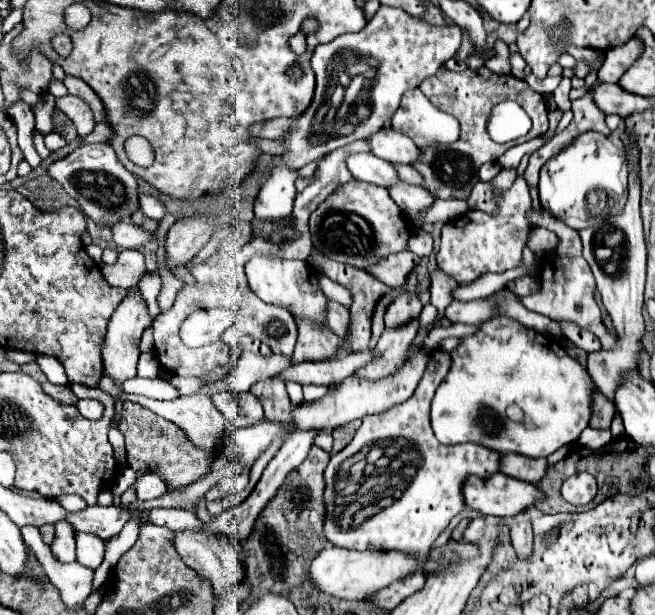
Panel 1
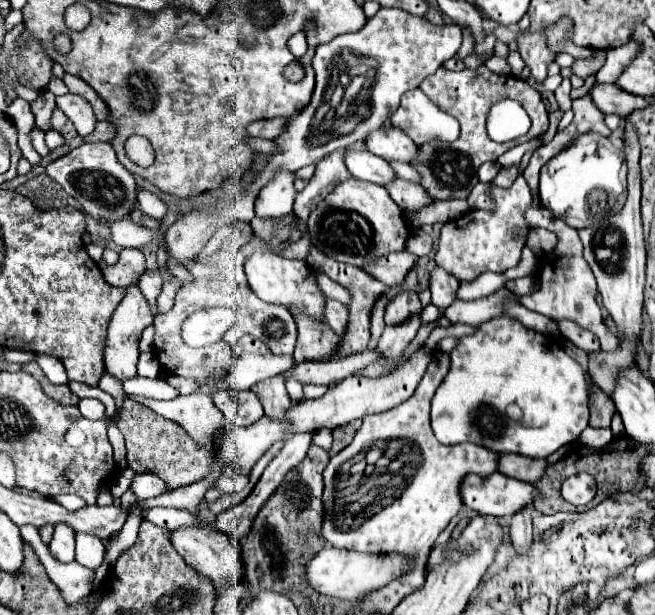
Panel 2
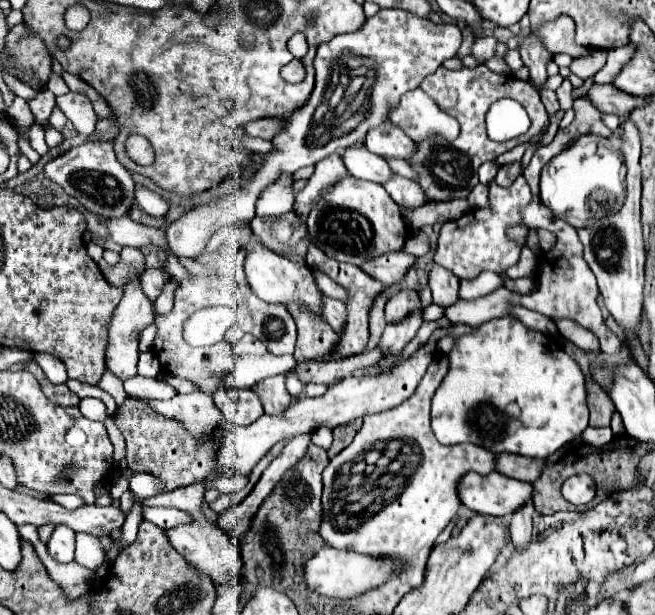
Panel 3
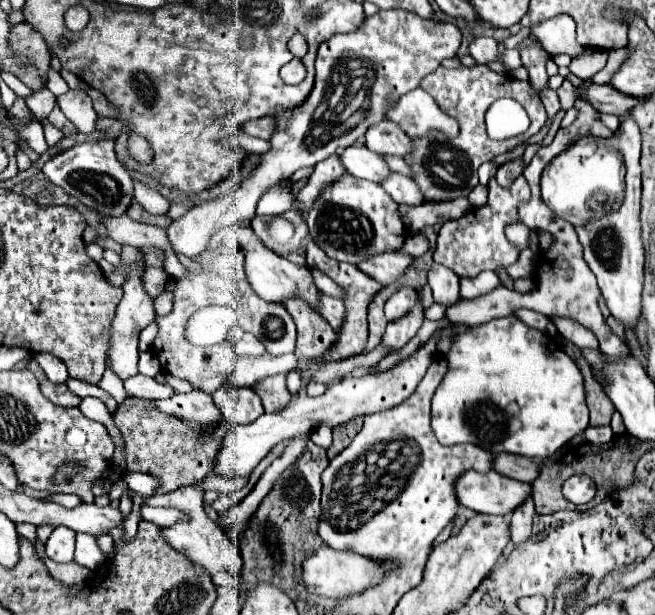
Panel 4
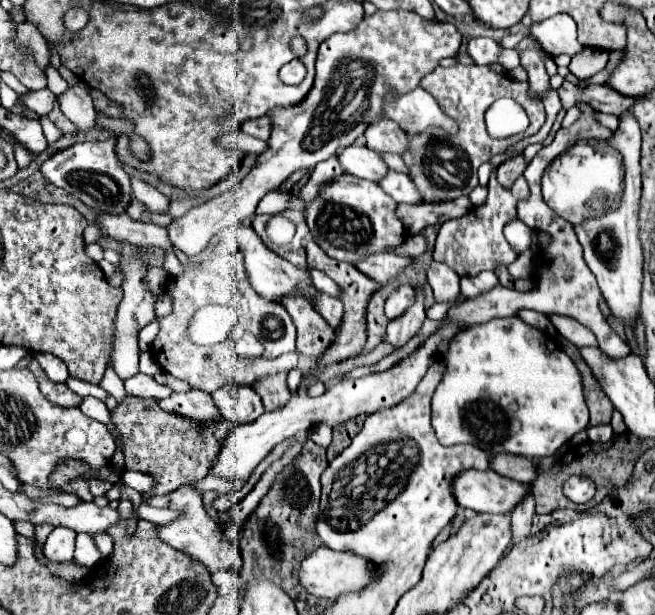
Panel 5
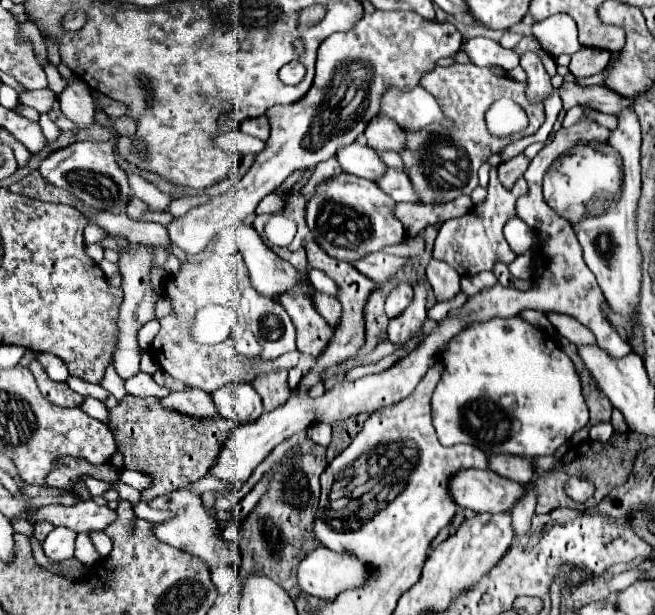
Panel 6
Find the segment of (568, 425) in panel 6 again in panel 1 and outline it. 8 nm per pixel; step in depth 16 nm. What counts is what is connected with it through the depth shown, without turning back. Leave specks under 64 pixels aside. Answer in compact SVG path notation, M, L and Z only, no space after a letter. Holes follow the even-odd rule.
M492 318L482 328L462 340L452 352L452 366L448 376L436 390L432 400L432 430L442 444L476 442L496 452L514 452L530 458L546 458L558 448L576 442L592 416L594 382L578 360L570 358L552 338L524 328L510 318ZM518 404L524 410L524 422L516 424L506 418L506 408Z

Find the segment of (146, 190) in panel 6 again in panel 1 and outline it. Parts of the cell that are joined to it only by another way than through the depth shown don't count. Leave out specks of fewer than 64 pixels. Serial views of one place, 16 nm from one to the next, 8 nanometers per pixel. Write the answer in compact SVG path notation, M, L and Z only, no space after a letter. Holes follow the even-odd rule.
M140 194L140 210L144 212L146 218L152 218L152 220L162 220L162 216L166 214L162 202L158 202L158 198L150 196L150 194Z

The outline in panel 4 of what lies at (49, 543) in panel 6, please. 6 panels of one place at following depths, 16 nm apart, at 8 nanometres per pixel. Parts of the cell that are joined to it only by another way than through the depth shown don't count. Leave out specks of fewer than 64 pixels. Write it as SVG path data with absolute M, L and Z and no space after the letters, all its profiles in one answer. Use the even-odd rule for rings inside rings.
M56 526L46 542L46 554L56 562L74 560L74 532L66 526Z

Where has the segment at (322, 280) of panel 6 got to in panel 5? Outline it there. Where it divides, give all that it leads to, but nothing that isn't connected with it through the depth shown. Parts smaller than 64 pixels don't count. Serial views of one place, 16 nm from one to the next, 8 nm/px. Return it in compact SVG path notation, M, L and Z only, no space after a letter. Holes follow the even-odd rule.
M310 270L310 274L312 274L312 282L314 282L314 286L318 288L318 292L340 298L340 286L336 286L324 272L320 272L320 270Z

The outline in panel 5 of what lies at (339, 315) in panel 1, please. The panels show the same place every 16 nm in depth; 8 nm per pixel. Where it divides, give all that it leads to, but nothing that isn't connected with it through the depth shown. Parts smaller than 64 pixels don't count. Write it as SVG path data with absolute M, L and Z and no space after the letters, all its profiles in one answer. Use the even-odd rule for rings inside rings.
M318 294L318 304L316 304L316 310L318 314L332 326L332 328L338 328L340 326L340 316L344 316L344 306L340 304L338 298L332 298L332 296L326 296L326 294Z

